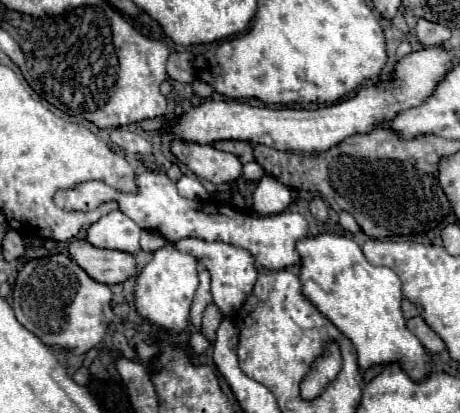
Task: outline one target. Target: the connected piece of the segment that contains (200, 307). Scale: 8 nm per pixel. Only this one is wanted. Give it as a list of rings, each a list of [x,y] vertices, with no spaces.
[[[200,273],[200,287],[194,295],[194,303],[192,303],[192,309],[190,309],[190,323],[200,329],[200,323],[202,323],[202,315],[204,315],[204,309],[212,305],[212,295],[210,295],[210,273]]]

